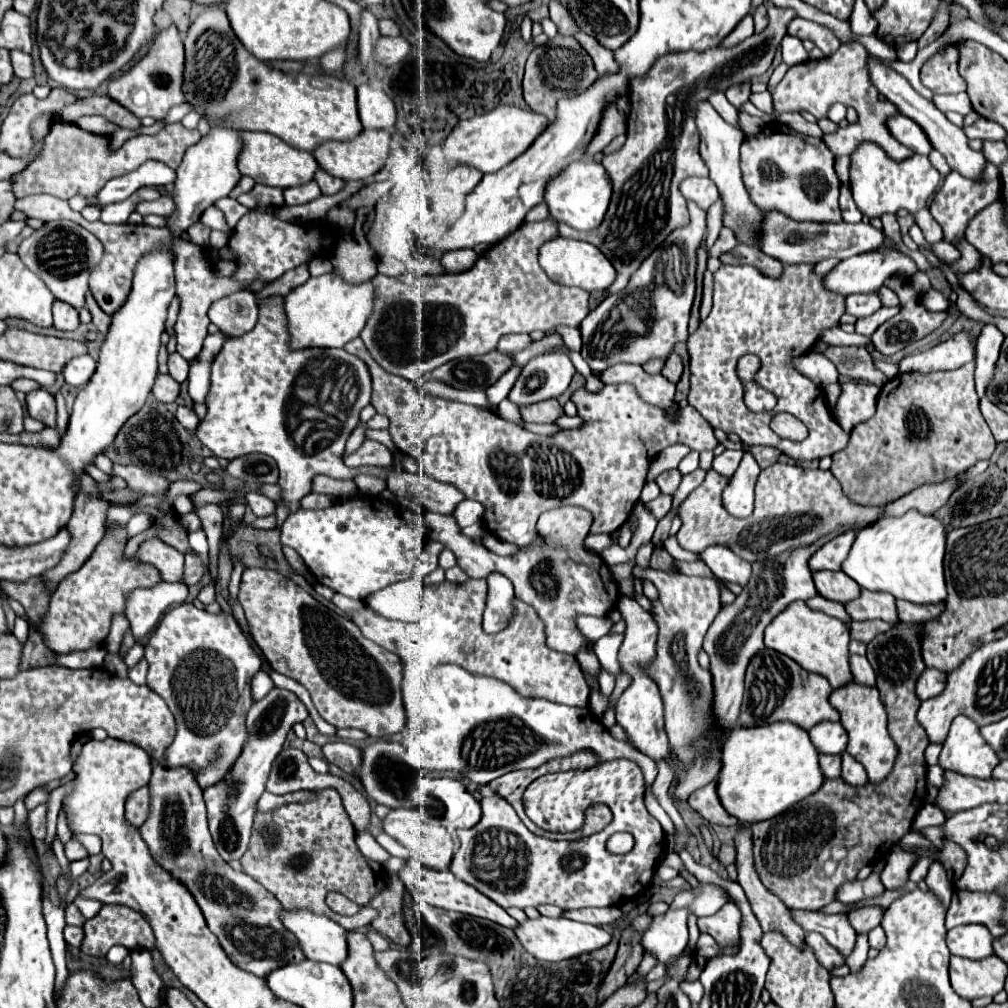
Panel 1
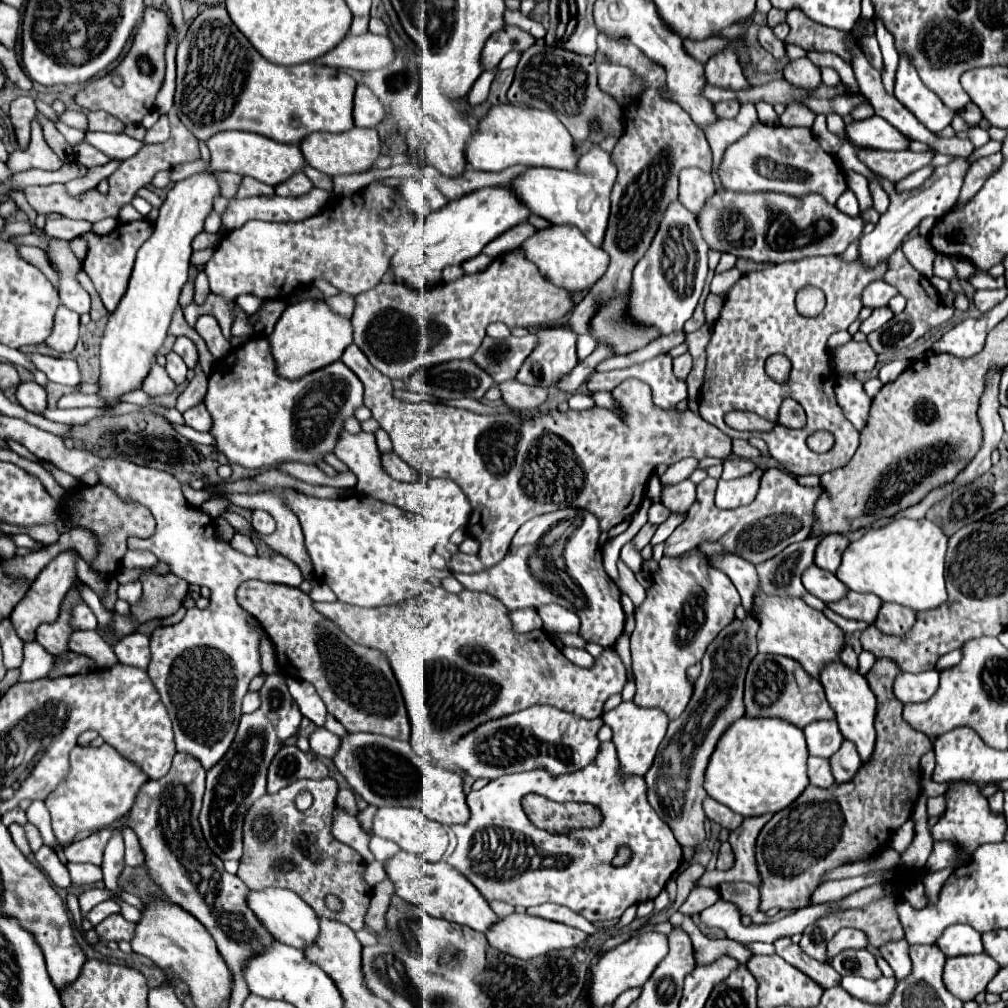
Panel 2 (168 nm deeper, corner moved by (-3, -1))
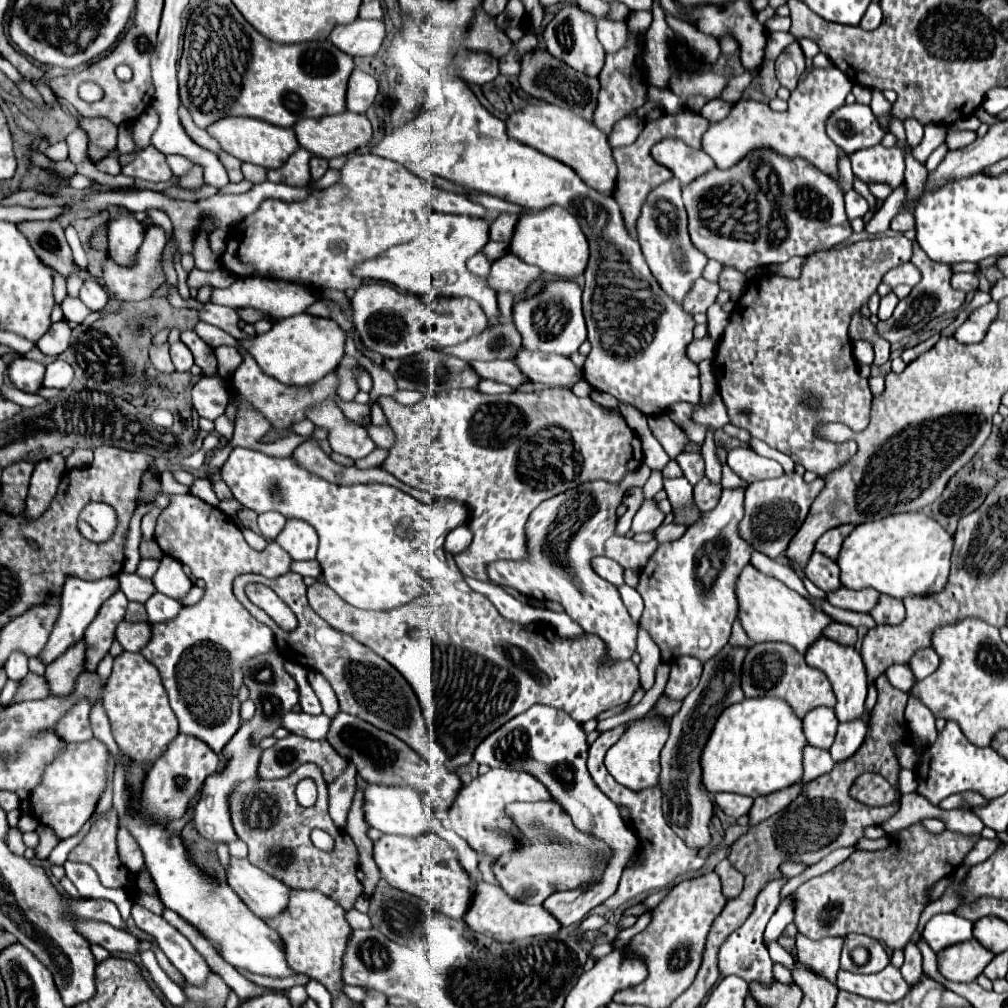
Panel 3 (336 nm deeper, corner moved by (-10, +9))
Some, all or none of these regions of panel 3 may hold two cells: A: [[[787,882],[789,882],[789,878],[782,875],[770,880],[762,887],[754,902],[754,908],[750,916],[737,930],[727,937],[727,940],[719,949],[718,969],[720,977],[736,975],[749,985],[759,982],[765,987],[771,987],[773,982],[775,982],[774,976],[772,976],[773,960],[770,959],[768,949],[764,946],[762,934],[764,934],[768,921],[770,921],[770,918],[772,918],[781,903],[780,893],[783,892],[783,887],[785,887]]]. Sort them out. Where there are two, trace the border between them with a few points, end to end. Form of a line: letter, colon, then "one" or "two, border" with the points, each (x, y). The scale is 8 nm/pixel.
A: one

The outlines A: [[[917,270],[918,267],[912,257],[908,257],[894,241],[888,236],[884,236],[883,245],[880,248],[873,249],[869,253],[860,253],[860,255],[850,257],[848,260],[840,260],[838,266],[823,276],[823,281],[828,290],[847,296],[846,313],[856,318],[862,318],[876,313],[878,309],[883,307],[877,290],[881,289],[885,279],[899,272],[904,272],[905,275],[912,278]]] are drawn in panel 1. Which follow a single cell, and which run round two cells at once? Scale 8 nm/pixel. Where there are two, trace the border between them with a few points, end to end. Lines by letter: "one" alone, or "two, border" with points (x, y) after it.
A: two, border (876, 291), (855, 292), (847, 296)

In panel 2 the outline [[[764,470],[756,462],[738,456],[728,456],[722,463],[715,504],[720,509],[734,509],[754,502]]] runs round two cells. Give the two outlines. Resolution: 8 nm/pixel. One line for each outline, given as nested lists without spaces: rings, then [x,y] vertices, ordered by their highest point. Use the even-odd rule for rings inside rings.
[[[728,456],[722,463],[720,479],[729,481],[752,473],[756,468],[756,462],[738,456]]]
[[[756,466],[754,471],[733,480],[720,479],[715,495],[715,504],[720,509],[734,509],[754,502],[764,470]]]

